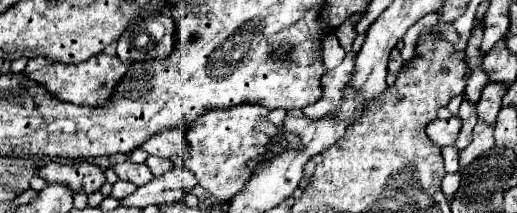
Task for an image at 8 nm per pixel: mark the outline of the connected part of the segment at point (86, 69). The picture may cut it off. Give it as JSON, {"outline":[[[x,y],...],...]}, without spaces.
{"outline":[[[99,53],[83,63],[71,65],[71,63],[57,63],[47,57],[33,57],[29,59],[25,73],[29,79],[43,83],[55,97],[75,103],[75,105],[87,105],[87,107],[103,107],[111,97],[117,87],[117,83],[123,79],[127,69],[131,67],[129,61],[121,61],[117,55],[107,55]]]}

